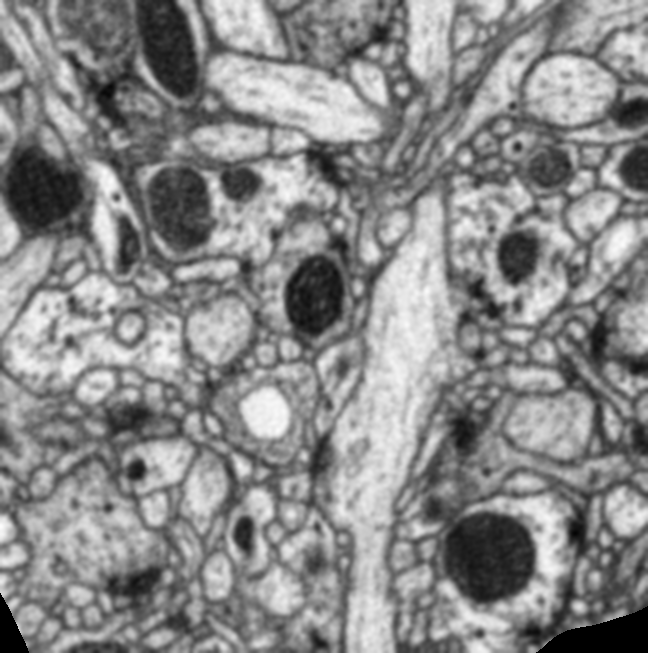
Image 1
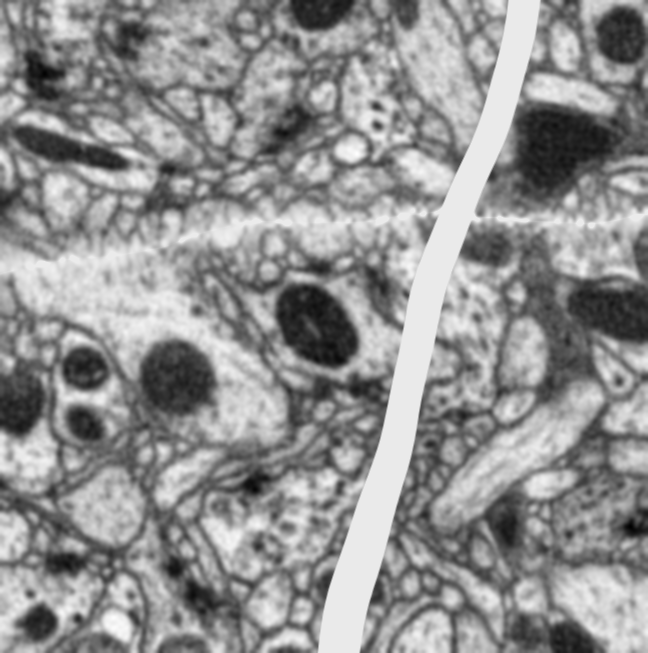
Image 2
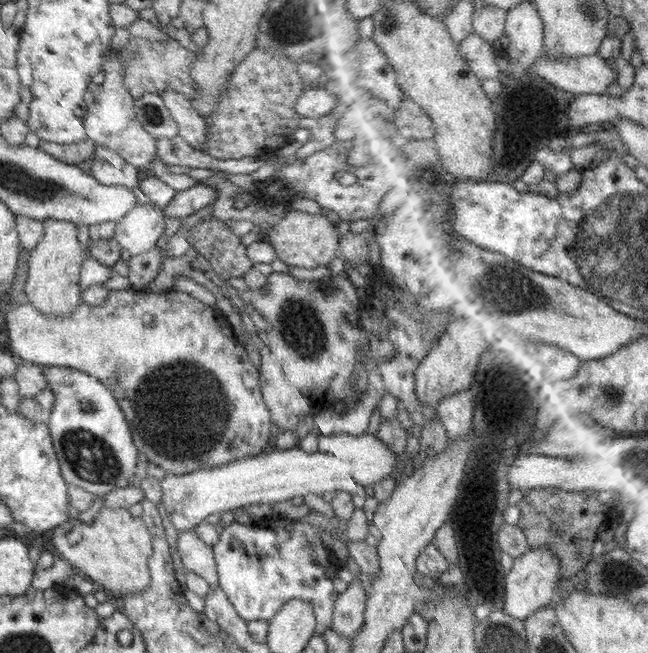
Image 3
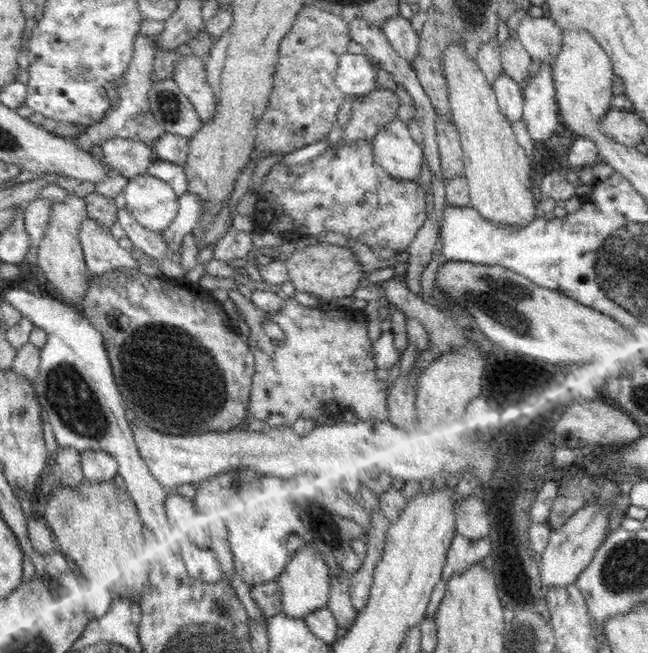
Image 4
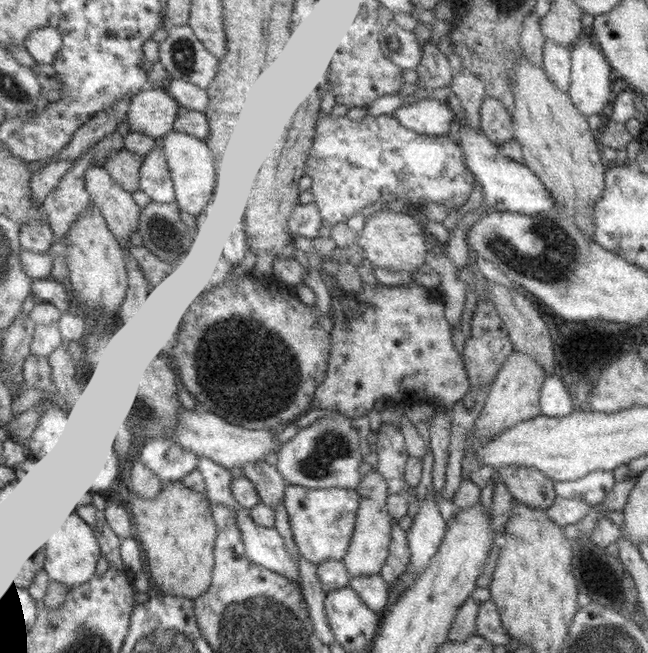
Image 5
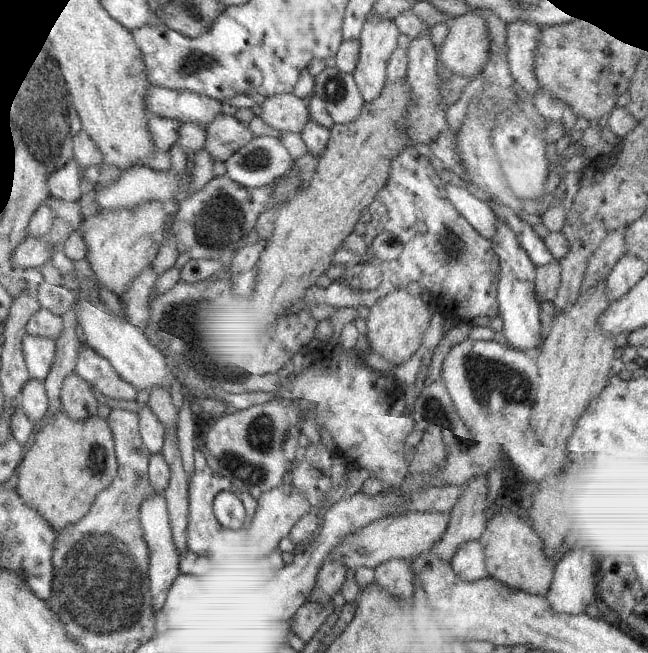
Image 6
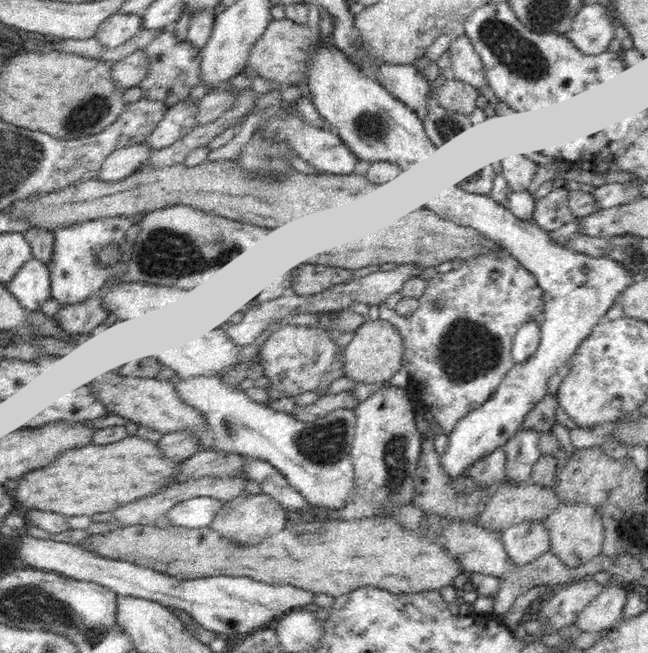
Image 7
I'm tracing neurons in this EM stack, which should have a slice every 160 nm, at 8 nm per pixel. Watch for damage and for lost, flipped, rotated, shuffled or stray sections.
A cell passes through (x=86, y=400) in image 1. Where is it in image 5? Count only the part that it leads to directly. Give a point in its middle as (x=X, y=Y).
(x=400, y=47)

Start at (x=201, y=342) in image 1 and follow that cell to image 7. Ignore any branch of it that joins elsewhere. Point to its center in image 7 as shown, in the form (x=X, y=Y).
(x=374, y=353)

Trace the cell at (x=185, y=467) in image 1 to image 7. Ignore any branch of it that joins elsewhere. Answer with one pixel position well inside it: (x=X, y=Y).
(x=645, y=217)

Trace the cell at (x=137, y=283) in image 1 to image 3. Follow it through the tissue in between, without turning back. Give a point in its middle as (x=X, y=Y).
(x=308, y=177)

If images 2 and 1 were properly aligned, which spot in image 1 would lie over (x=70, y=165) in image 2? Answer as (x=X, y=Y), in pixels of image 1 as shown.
(x=268, y=594)

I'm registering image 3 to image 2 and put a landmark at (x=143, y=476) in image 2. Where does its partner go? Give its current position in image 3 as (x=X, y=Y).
(x=150, y=507)

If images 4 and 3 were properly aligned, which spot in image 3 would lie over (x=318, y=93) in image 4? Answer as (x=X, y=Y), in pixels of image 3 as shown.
(x=285, y=112)

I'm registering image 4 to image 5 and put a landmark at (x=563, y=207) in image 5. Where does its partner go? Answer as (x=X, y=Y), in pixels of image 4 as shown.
(x=500, y=250)

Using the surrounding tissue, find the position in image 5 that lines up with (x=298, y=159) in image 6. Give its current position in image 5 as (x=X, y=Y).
(x=187, y=144)

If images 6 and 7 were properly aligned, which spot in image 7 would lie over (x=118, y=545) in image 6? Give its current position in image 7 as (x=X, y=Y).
(x=27, y=172)

